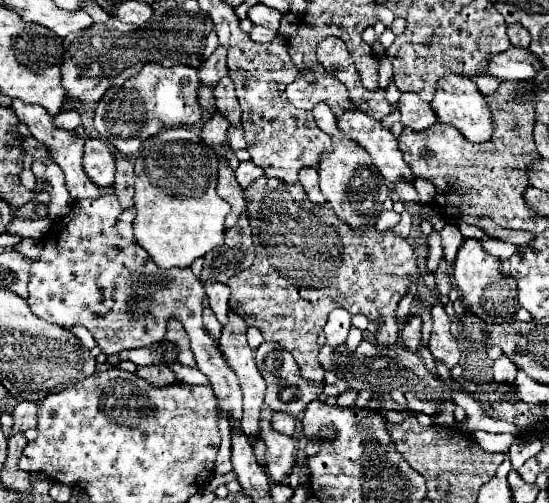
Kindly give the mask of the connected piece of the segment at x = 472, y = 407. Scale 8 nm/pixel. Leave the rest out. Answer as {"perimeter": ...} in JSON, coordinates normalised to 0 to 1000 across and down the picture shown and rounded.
{"perimeter":[[[821,751],[820,757],[825,779],[821,781],[821,793],[825,801],[843,809],[851,817],[851,833],[847,833],[847,849],[851,857],[865,861],[865,857],[887,857],[887,861],[949,861],[949,853],[934,841],[923,841],[923,837],[909,837],[909,833],[894,833],[891,825],[883,825],[876,817],[876,805],[869,797],[862,797],[858,789],[851,789],[843,777],[840,777],[840,765],[836,759]]]}

